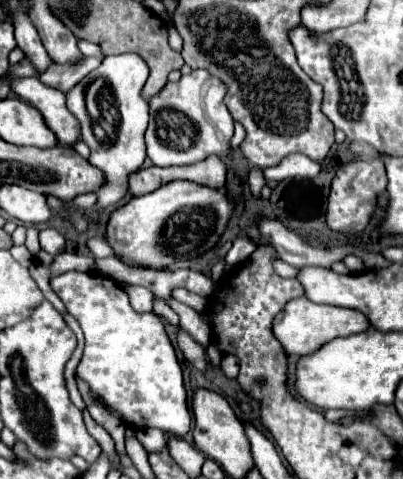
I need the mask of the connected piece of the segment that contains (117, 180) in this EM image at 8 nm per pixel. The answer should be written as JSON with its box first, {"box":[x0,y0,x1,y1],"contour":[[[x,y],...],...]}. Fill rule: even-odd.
{"box":[68,54,148,222],"contour":[[[118,54],[118,56],[108,56],[102,60],[102,64],[92,70],[86,78],[82,78],[68,94],[68,110],[78,118],[80,122],[80,132],[82,132],[82,140],[86,142],[86,146],[90,148],[90,164],[96,166],[102,174],[104,174],[104,184],[94,192],[98,196],[98,202],[94,206],[96,212],[92,212],[92,222],[98,222],[98,216],[104,208],[120,202],[126,192],[128,192],[128,176],[138,172],[138,168],[142,166],[144,158],[146,158],[146,146],[144,146],[144,132],[148,126],[148,102],[140,96],[142,86],[148,78],[148,70],[146,64],[142,62],[142,58],[138,58],[138,54]],[[102,78],[108,88],[114,94],[116,100],[116,108],[118,108],[118,122],[116,122],[116,132],[110,134],[108,138],[98,138],[94,128],[92,128],[92,118],[86,110],[86,88],[96,80]]]}

